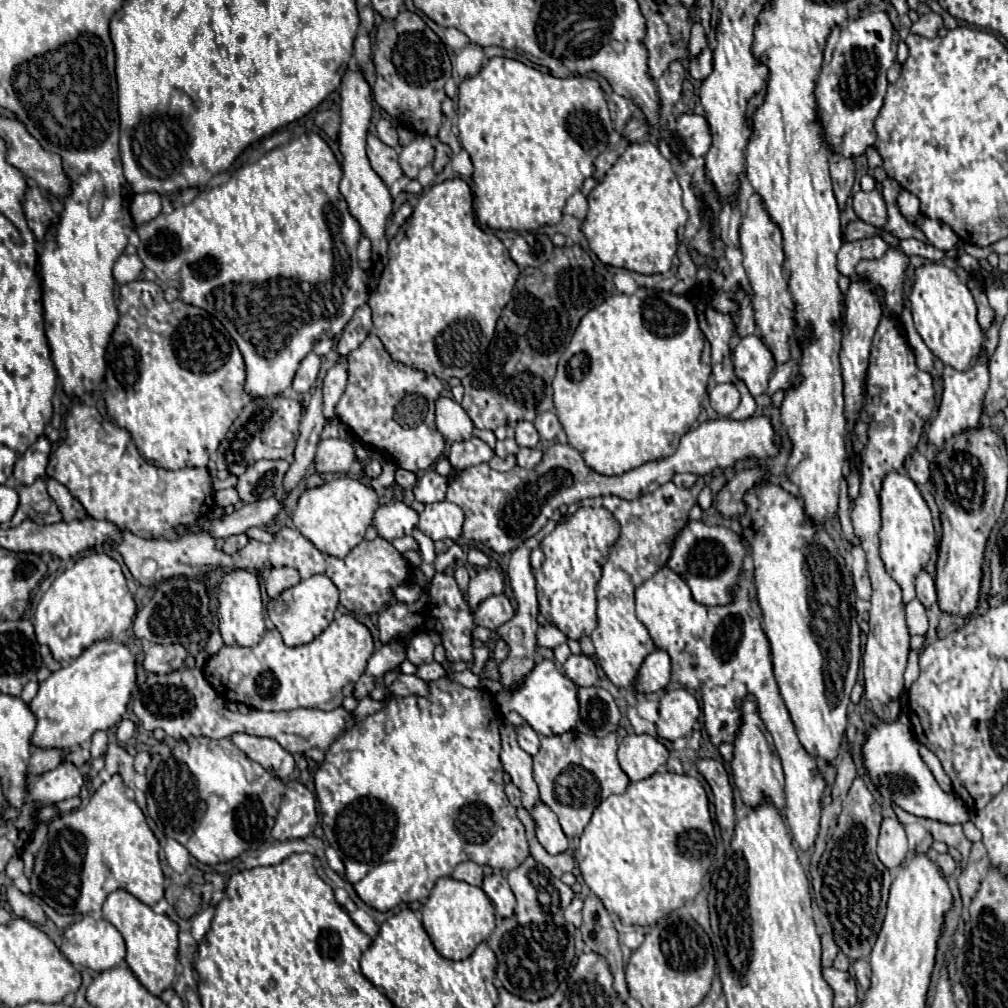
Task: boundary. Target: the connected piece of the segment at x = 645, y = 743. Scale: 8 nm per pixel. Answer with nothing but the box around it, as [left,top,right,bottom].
[618,735,668,781]

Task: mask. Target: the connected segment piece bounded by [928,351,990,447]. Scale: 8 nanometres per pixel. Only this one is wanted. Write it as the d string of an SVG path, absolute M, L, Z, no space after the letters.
M980 351L978 355L978 363L974 367L970 367L968 371L957 371L949 365L944 367L942 373L942 383L944 383L944 391L942 391L942 399L940 399L940 407L938 407L938 415L934 417L930 431L928 431L928 439L930 443L934 443L936 447L942 447L946 437L960 433L964 429L972 429L980 425L980 413L982 413L982 403L984 403L984 395L988 391L988 359L986 353Z

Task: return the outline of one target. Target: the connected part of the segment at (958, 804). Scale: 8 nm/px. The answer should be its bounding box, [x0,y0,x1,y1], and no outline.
[862,713,968,825]

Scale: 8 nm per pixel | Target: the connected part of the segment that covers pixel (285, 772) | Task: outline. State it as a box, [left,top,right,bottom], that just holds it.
[230,733,294,781]

